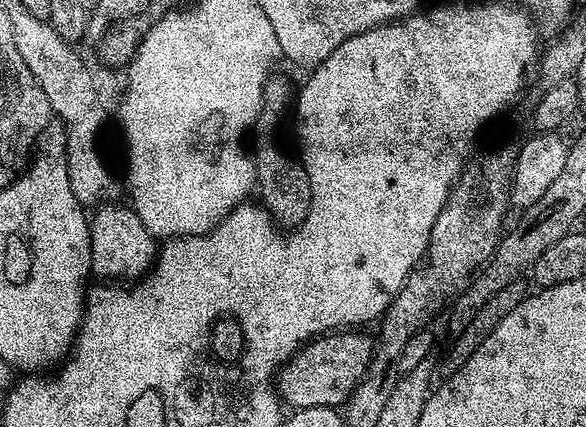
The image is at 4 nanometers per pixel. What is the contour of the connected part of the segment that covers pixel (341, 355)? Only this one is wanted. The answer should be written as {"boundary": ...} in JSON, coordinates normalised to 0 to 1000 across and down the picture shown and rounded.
{"boundary":[[[582,773],[573,782],[556,782],[546,792],[536,792],[512,820],[500,827],[485,852],[480,855],[469,881],[469,906],[474,930],[495,958],[509,956],[565,956],[587,948],[596,925],[609,911],[609,899],[623,881],[630,864],[630,848],[637,841],[640,796],[635,785],[621,787],[616,773]]]}

